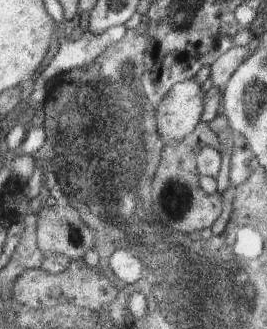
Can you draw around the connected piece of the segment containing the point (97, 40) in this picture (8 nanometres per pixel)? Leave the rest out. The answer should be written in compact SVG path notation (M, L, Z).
M125 25L112 26L101 34L85 32L77 40L62 39L59 51L55 53L51 63L35 78L35 86L30 95L29 106L34 109L45 106L44 92L49 80L55 80L58 76L78 68L88 68L106 50L119 43L126 35L126 31Z

